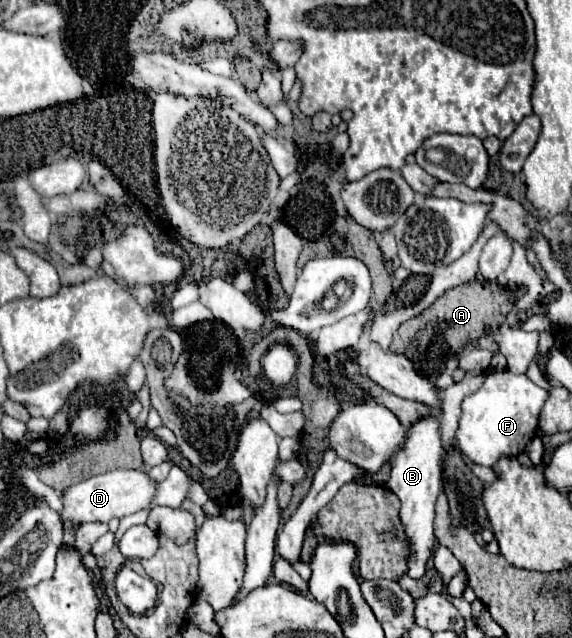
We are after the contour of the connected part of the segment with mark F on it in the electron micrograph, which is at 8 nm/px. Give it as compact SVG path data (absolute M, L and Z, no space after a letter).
M488 372L482 388L462 402L462 418L456 432L456 442L462 454L480 466L494 466L502 456L518 456L534 438L538 414L548 392L538 388L528 376L512 372Z

